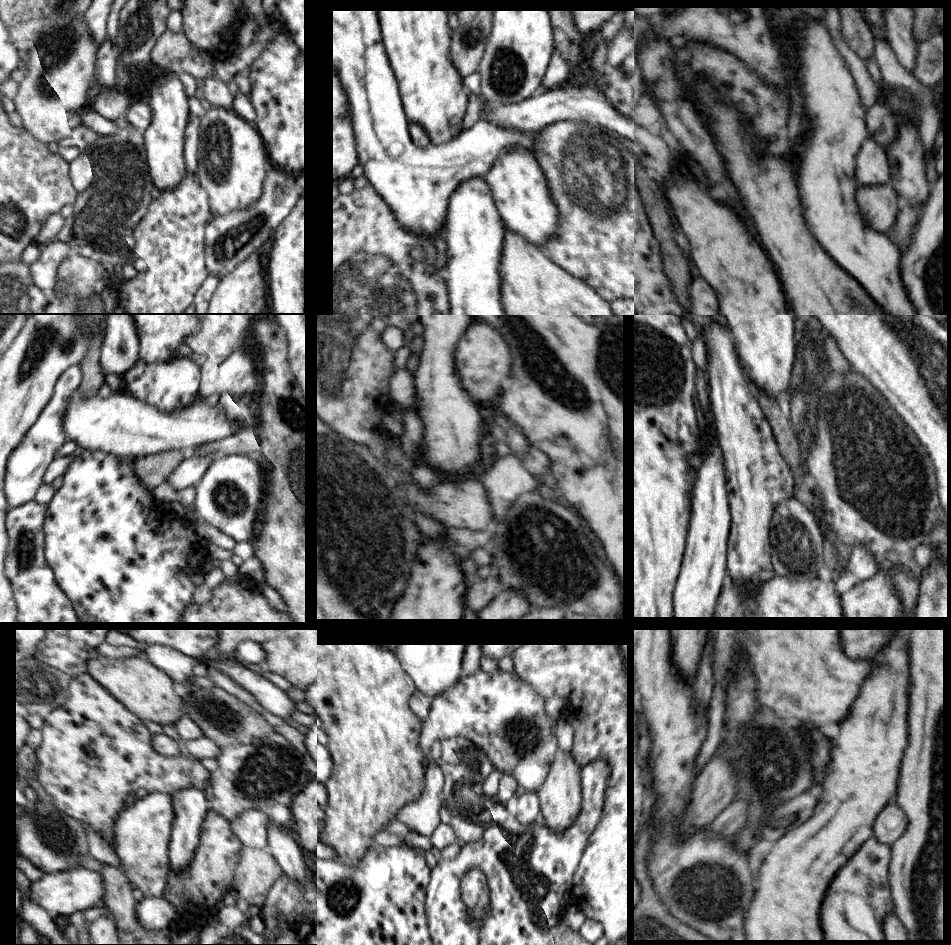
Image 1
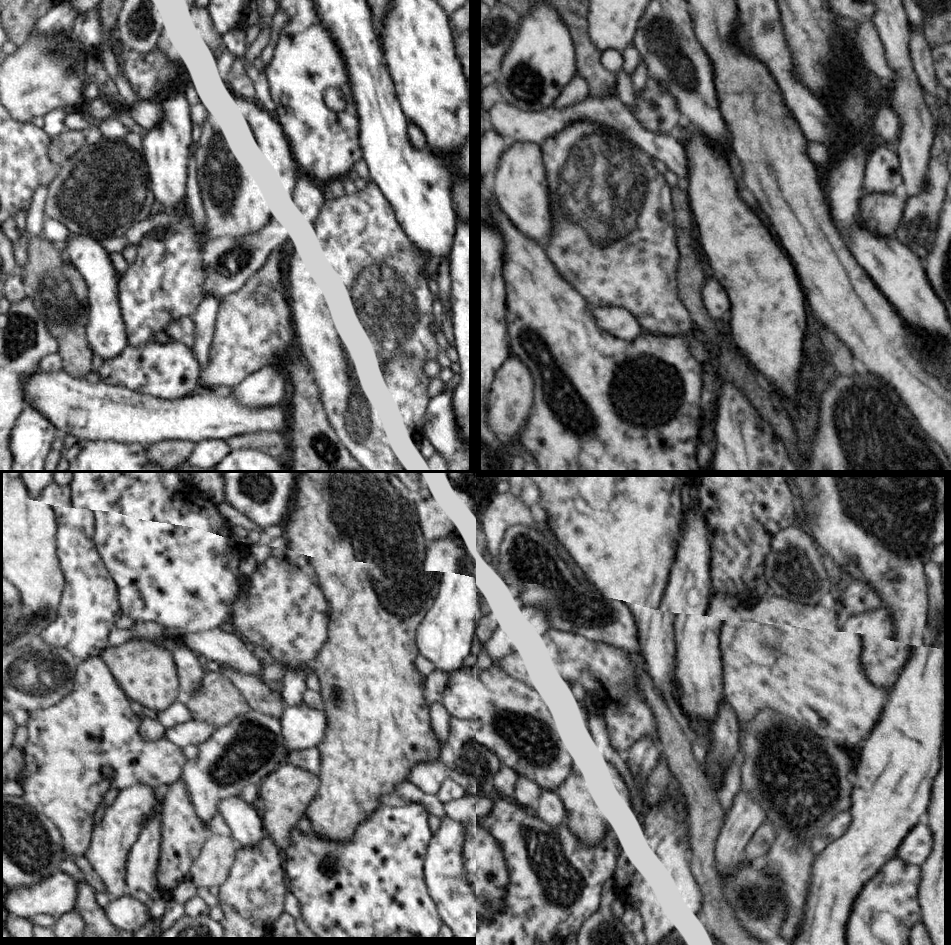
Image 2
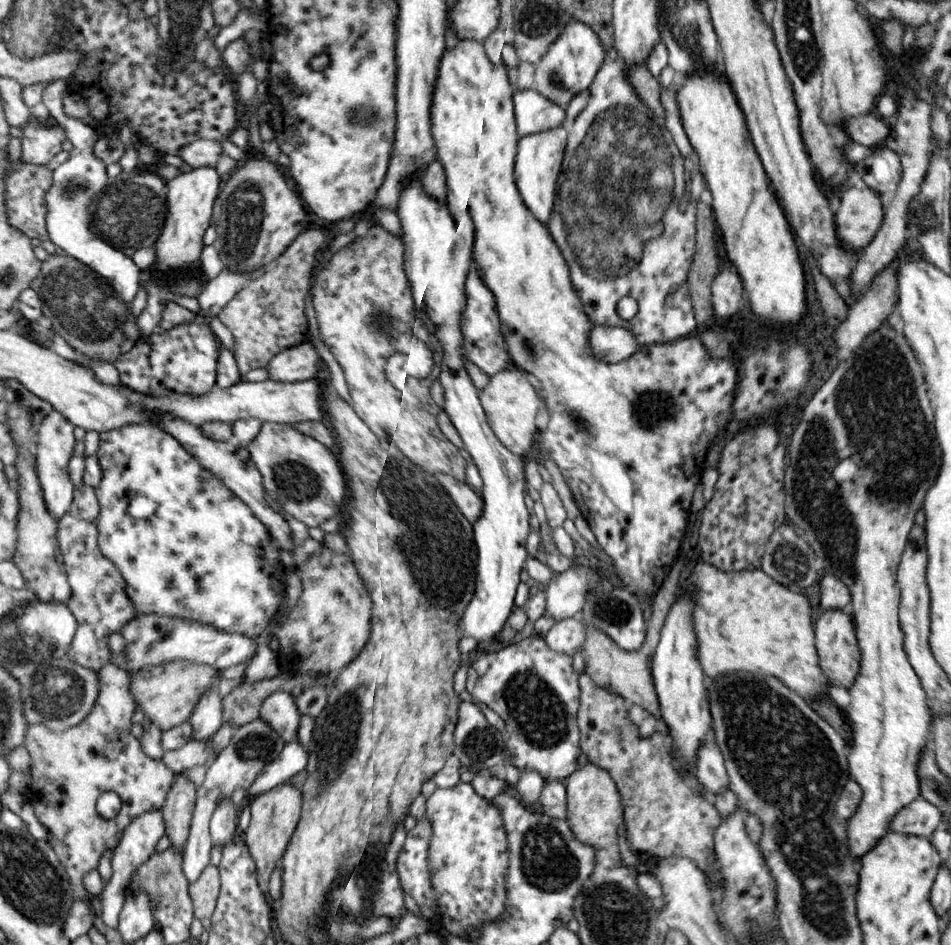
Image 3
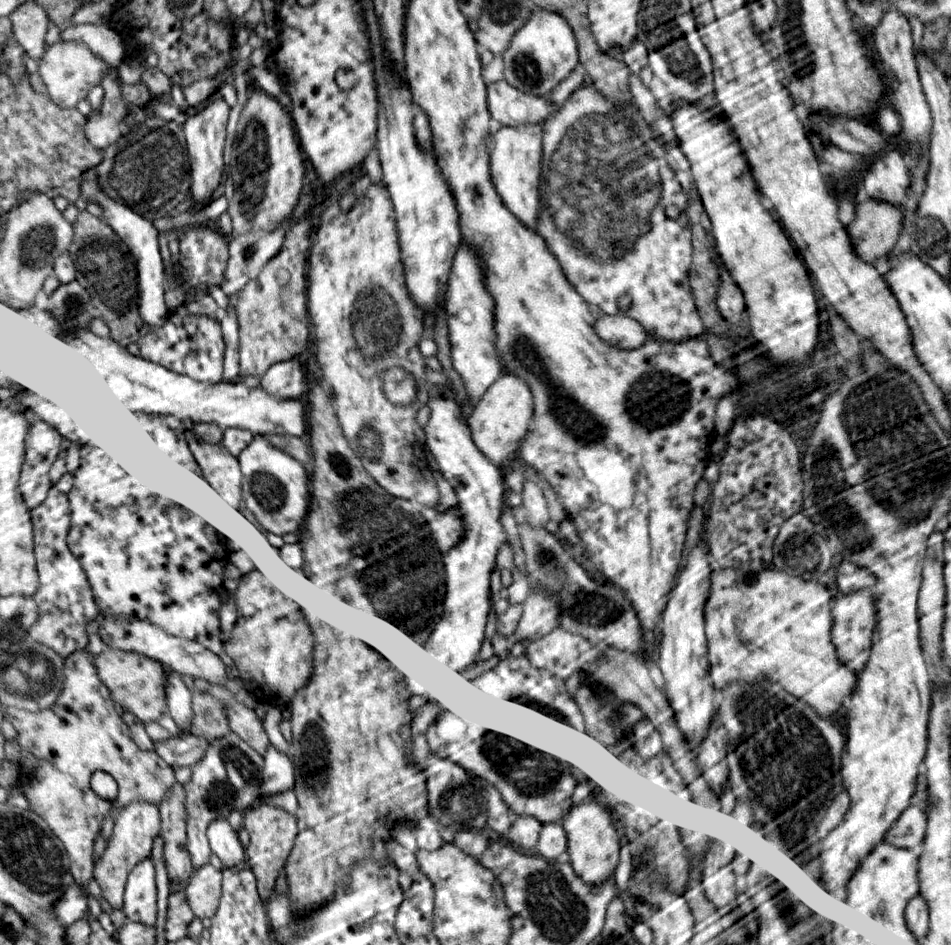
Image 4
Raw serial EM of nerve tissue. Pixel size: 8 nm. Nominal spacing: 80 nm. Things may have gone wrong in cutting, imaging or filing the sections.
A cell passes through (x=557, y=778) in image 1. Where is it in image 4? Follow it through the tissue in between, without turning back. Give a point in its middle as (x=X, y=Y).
(x=595, y=851)

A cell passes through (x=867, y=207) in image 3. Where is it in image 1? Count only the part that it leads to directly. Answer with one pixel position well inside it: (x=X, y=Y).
(x=879, y=207)

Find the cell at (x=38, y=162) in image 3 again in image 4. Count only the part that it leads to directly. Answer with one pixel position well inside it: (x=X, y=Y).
(x=70, y=71)

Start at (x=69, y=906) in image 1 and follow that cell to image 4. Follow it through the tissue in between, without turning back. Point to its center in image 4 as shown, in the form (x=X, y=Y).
(x=74, y=905)

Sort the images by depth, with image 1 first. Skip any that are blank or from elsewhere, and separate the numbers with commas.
1, 2, 4, 3

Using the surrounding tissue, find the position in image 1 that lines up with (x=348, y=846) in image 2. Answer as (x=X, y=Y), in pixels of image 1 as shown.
(x=360, y=885)

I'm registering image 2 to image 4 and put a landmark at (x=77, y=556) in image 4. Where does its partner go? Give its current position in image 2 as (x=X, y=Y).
(x=105, y=557)

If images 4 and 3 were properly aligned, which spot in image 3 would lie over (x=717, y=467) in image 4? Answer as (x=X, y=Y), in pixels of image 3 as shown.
(x=706, y=473)

